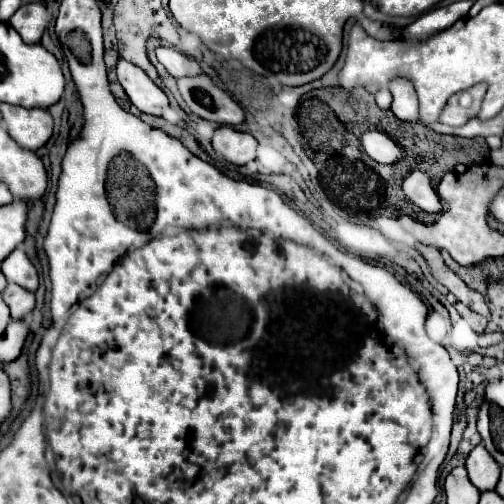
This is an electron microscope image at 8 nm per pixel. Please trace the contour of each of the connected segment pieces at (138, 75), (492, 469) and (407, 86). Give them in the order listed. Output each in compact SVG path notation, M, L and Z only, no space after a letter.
M120 59L116 67L118 67L118 81L124 87L132 105L136 105L142 113L160 117L162 111L168 107L166 93L134 63Z
M482 445L474 447L472 453L466 459L466 471L468 471L468 479L470 483L480 491L494 491L498 477L500 477L500 467L498 463L488 455L488 451L484 451Z
M394 77L388 83L388 89L394 97L392 113L402 121L416 121L418 119L418 99L412 87L412 81L406 77Z

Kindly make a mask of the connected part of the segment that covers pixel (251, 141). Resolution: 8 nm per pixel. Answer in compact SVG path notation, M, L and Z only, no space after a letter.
M226 125L214 131L212 147L220 157L234 165L246 165L256 157L256 139L250 133L242 133Z

